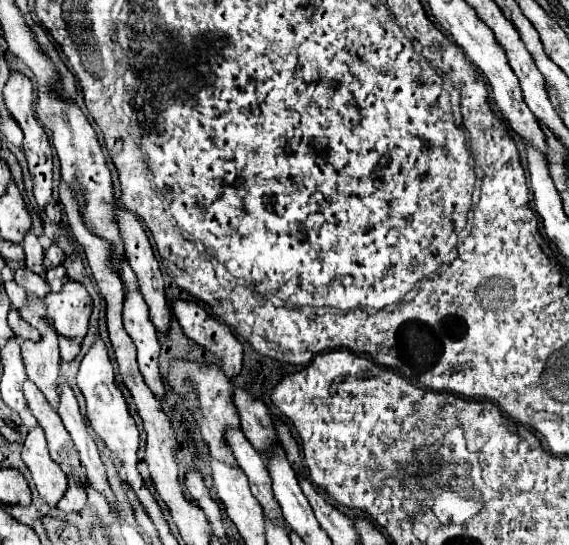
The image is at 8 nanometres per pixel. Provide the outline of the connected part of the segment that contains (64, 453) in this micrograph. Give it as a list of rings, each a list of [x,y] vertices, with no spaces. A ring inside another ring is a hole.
[[[30,381],[24,383],[24,395],[26,395],[28,407],[32,409],[34,417],[38,419],[38,425],[44,429],[52,461],[58,463],[66,475],[78,477],[80,483],[84,487],[88,487],[86,477],[84,477],[84,467],[80,465],[76,447],[72,445],[72,439],[68,437],[68,431],[64,429],[60,415],[54,409],[48,409],[48,401],[44,401],[44,397],[40,397],[40,389],[32,387]]]

